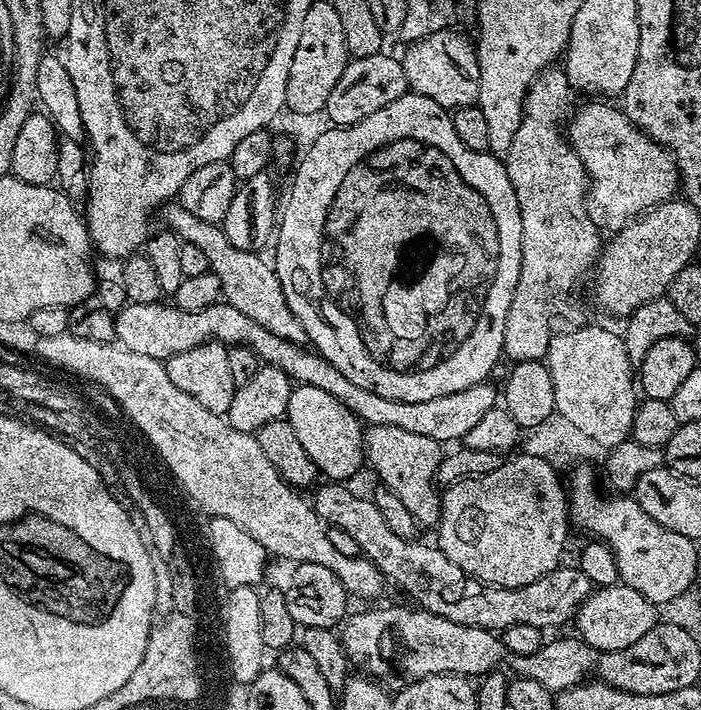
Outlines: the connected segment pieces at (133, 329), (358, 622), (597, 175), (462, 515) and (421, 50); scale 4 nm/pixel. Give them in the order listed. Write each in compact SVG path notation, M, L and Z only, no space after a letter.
M172 302L164 303L125 303L125 308L114 316L115 343L134 354L146 354L146 358L165 362L174 354L202 346L208 340L217 340L225 346L248 348L264 364L277 364L296 384L318 386L318 390L334 394L334 398L338 398L338 402L342 402L342 406L346 406L346 410L353 412L361 422L370 426L398 426L410 434L434 438L434 442L441 446L448 446L451 440L463 441L464 436L470 434L471 427L498 404L498 388L492 382L475 384L454 394L442 394L442 398L430 398L430 402L398 402L394 398L382 398L382 394L362 390L362 386L350 382L346 374L339 372L319 352L286 338L278 338L278 334L270 334L270 330L258 326L258 322L246 318L246 314L238 314L238 310L226 302L211 304L197 312L182 310Z
M419 606L407 607L353 611L343 621L344 632L339 633L349 665L356 667L357 664L361 673L372 678L384 678L380 676L393 672L401 676L404 684L413 684L427 676L481 678L503 665L506 659L504 642L497 633L450 622Z
M608 102L592 103L596 104L577 107L571 113L566 135L588 176L586 207L590 222L615 234L633 218L677 195L676 159L667 148L635 128L619 107L611 108Z
M518 454L513 460L505 459L491 474L482 474L482 478L447 485L440 498L440 523L434 532L440 539L438 547L454 566L462 566L467 576L483 584L517 588L542 578L561 566L570 529L566 484L559 474L556 466L542 458Z
M445 30L430 34L421 40L413 40L402 55L404 73L409 89L418 96L425 96L438 106L461 108L477 103L479 98L479 59L473 41L468 41L460 32Z

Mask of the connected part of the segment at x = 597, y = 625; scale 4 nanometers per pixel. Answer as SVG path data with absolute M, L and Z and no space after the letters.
M619 582L611 584L608 588L596 588L581 602L574 617L574 625L578 631L579 639L599 652L613 652L626 650L646 634L658 623L657 605L651 604L638 590L630 590L630 586Z

